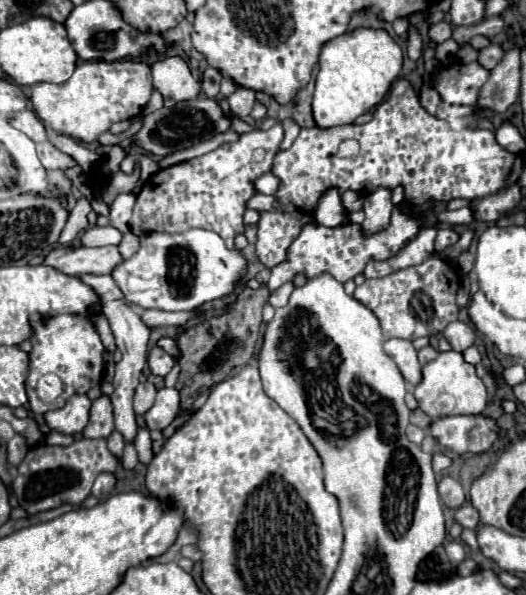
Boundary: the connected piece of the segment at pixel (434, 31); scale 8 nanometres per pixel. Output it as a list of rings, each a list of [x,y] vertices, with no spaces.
[[[439,22],[439,24],[431,26],[431,28],[429,28],[429,38],[431,38],[433,42],[437,42],[437,44],[449,40],[449,38],[451,38],[451,26],[449,26],[447,22]]]

